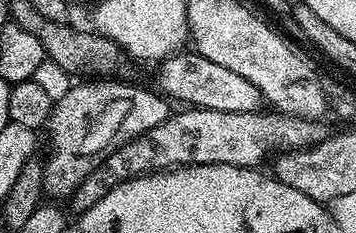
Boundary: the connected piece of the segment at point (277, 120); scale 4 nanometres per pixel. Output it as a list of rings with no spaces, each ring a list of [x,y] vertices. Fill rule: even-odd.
[[[179,108],[168,113],[167,118],[151,133],[133,139],[129,144],[117,148],[77,188],[72,192],[69,205],[81,215],[101,196],[105,196],[117,184],[125,184],[130,178],[140,178],[153,174],[157,170],[173,170],[177,166],[204,166],[205,164],[229,164],[230,166],[262,167],[267,157],[270,159],[276,152],[302,150],[304,146],[315,146],[328,137],[329,130],[322,121],[314,118],[295,118],[291,114],[278,112],[217,112],[198,108]]]

